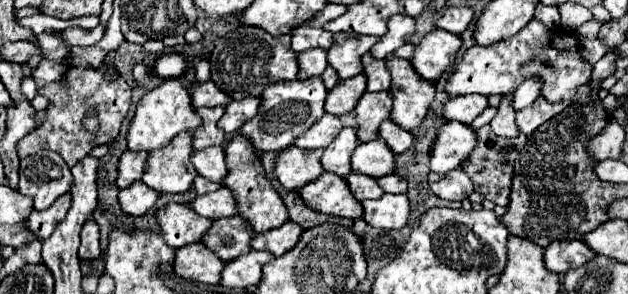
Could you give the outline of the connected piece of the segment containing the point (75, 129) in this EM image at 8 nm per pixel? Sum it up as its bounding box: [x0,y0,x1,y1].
[18,66,130,166]

